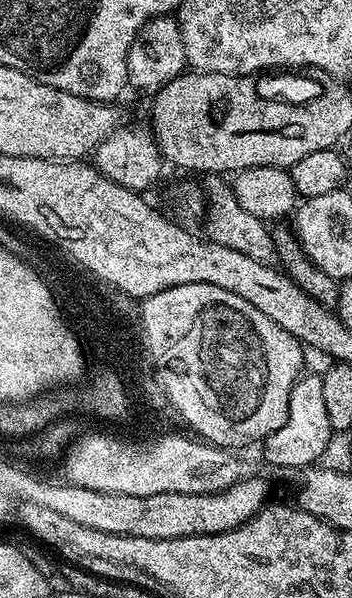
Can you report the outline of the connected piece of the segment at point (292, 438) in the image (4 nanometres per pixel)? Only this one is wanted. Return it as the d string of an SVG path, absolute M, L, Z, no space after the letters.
M303 374L294 383L288 405L288 417L276 433L269 435L261 444L260 450L266 454L266 459L278 469L305 469L317 464L318 459L326 451L332 432L328 425L328 408L324 406L324 385L321 374Z

